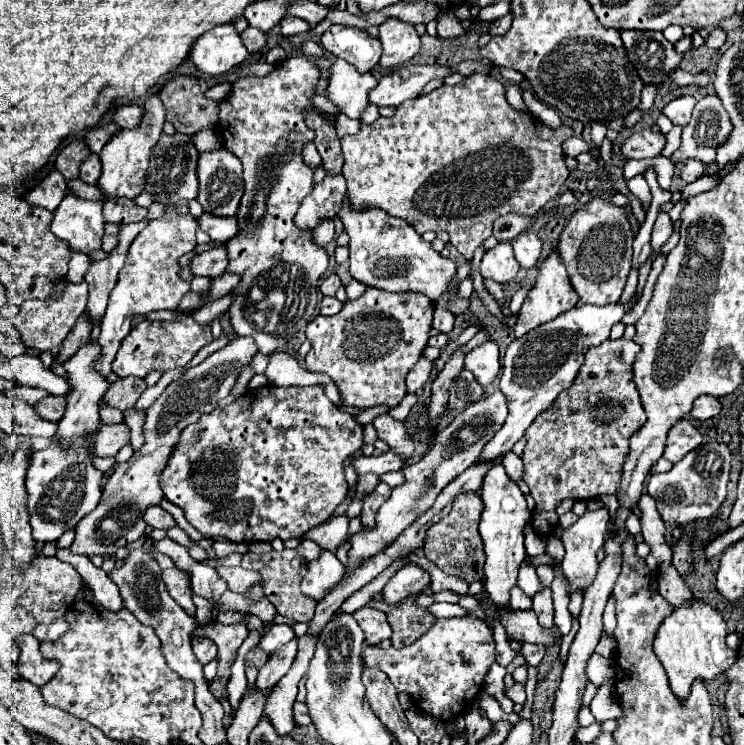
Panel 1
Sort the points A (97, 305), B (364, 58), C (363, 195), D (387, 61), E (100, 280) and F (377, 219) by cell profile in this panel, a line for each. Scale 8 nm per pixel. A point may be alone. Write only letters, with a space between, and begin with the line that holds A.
A E
B
C
D
F

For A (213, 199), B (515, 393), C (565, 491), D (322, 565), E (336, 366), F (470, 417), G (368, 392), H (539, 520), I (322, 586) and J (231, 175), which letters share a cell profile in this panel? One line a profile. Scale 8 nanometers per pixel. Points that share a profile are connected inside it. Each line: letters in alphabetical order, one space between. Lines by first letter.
A J
B
C H
D I
E G
F

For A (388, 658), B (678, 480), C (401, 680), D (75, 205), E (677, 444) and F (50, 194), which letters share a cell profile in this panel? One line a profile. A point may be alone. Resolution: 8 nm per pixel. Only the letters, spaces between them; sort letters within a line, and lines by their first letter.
A C
B
D
E
F

